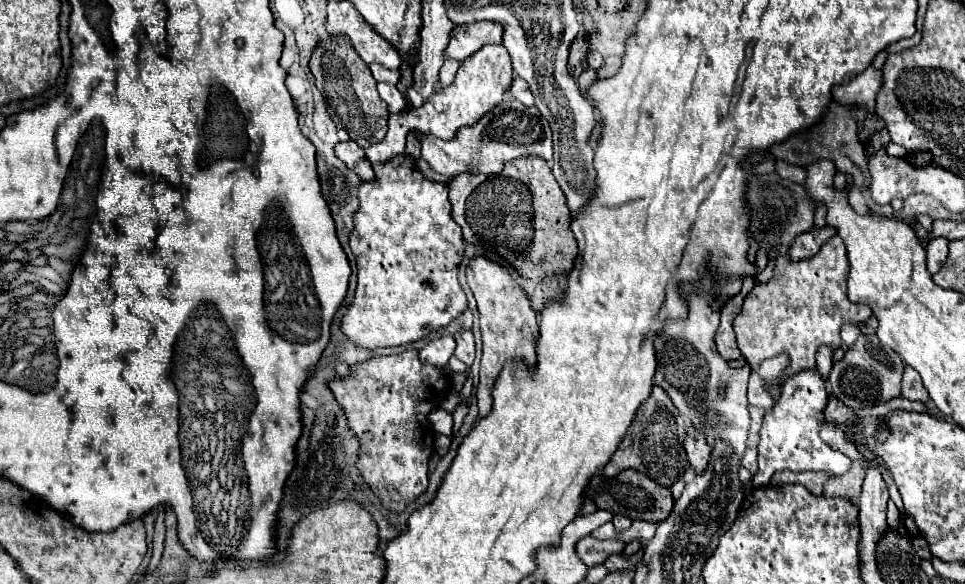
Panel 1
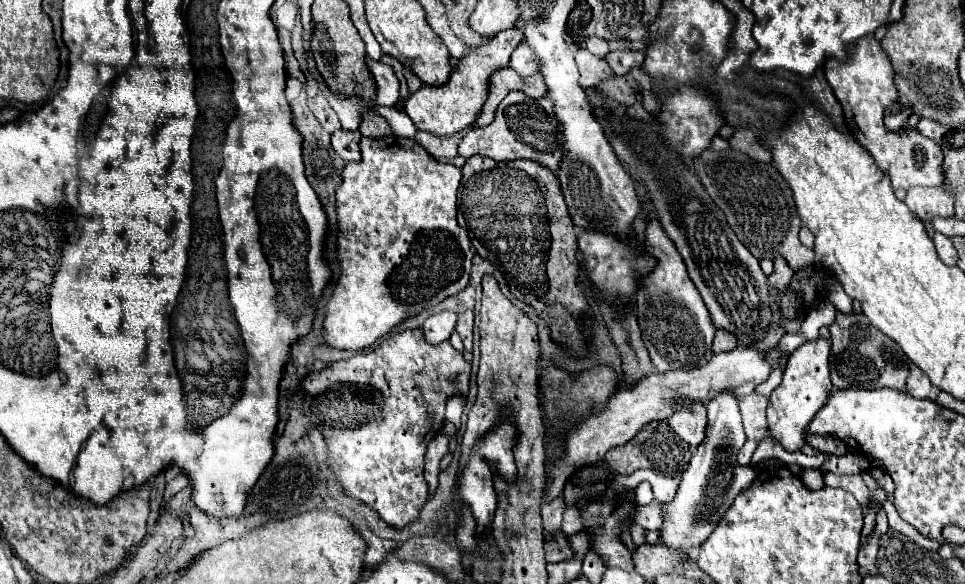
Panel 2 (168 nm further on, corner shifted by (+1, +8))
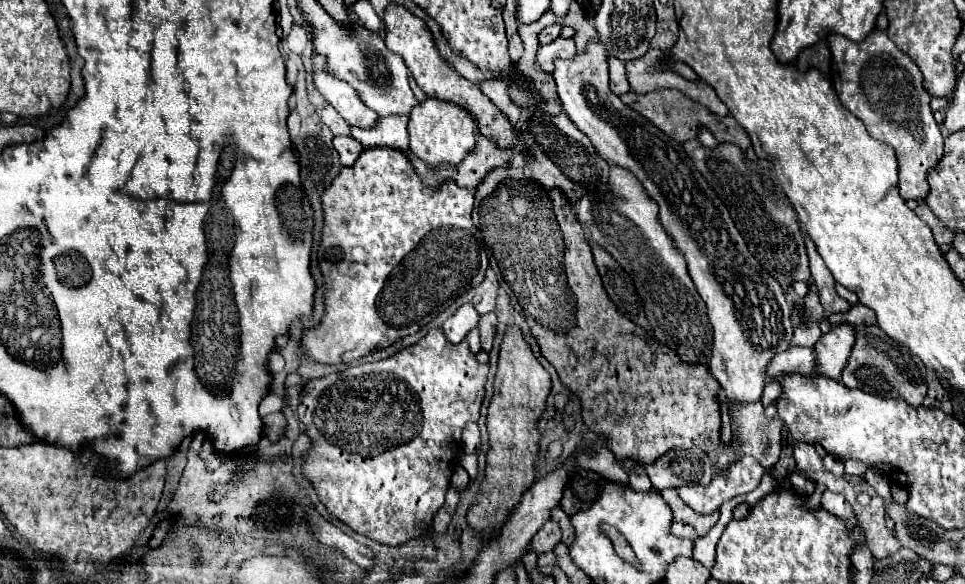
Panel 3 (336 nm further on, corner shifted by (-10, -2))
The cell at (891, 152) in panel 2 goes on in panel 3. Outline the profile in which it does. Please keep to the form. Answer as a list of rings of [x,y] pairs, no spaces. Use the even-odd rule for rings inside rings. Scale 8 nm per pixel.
[[[874,28],[862,42],[830,34],[828,44],[832,50],[830,78],[840,102],[866,124],[876,140],[882,140],[896,150],[900,196],[904,200],[924,198],[928,194],[926,174],[938,164],[944,150],[944,138],[932,116],[932,96],[924,90],[920,68],[912,64],[912,58],[892,44],[886,32],[878,28]]]

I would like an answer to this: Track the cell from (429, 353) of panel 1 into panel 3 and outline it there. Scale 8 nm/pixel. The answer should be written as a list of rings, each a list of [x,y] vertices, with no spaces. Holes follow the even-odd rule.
[[[464,304],[464,306],[460,306],[460,308],[456,310],[454,316],[450,316],[450,318],[444,322],[442,330],[444,330],[444,334],[446,334],[446,338],[448,338],[450,342],[458,344],[458,342],[464,340],[464,336],[478,324],[478,318],[480,318],[480,314],[476,312],[476,308],[474,308],[472,304]]]

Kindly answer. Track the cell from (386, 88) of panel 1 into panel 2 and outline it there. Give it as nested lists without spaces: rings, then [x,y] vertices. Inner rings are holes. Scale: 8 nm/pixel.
[[[367,58],[369,72],[377,84],[377,104],[379,106],[393,106],[399,98],[399,80],[391,66]]]

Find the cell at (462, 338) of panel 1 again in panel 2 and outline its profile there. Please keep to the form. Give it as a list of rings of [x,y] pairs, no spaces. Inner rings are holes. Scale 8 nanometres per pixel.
[[[467,310],[465,314],[461,314],[457,318],[457,326],[455,326],[457,334],[461,336],[463,344],[465,344],[465,350],[471,352],[471,342],[473,342],[473,312]]]

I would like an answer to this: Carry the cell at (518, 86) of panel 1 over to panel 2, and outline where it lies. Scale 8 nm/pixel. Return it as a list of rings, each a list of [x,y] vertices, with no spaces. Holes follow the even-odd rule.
[[[519,46],[513,50],[513,56],[511,56],[511,64],[509,64],[519,76],[533,76],[537,72],[537,66],[535,66],[535,60],[533,60],[533,54],[527,46]]]

